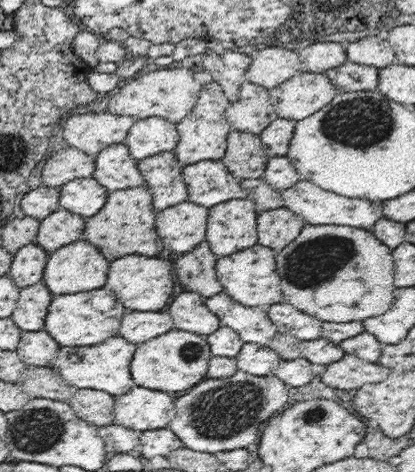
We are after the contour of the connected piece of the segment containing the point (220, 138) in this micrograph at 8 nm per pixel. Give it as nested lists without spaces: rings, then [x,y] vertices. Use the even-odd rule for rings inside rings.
[[[215,82],[208,83],[202,87],[201,95],[191,111],[176,124],[180,140],[174,149],[176,158],[185,166],[203,160],[221,160],[224,156],[228,135],[232,132],[231,124],[224,116],[230,106],[221,86]]]

